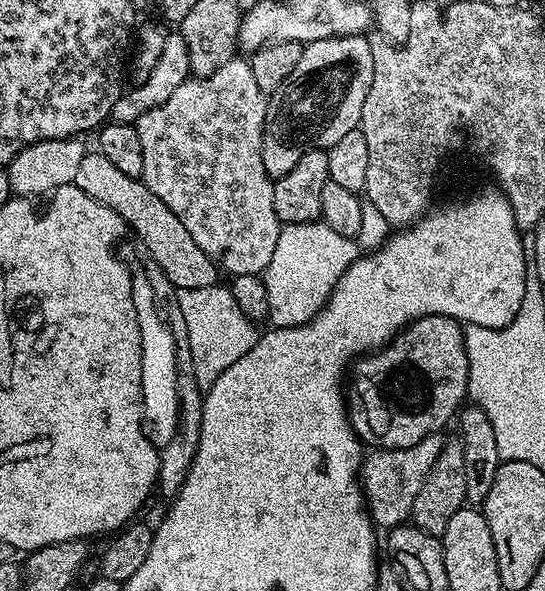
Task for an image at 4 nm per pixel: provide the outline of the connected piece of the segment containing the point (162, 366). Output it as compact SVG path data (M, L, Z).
M140 267L132 270L130 290L133 311L137 314L137 327L141 336L143 433L155 448L162 449L174 437L178 417L175 343L170 329L165 324L163 314L155 303L155 296L153 296L147 276Z

